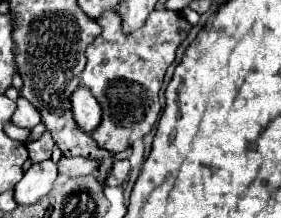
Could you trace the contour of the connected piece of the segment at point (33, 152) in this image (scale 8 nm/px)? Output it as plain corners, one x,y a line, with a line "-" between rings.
43,132
43,136
31,144
27,144
27,150
29,150
29,160
31,162
41,162
41,160
47,160
51,158
51,150
53,150
55,142
53,138
49,136
49,132

